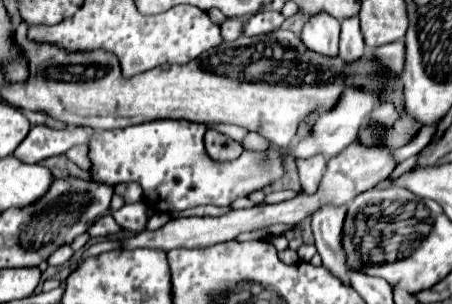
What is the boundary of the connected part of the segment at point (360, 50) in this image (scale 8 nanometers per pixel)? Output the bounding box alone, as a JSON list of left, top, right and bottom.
[340,17,366,65]

